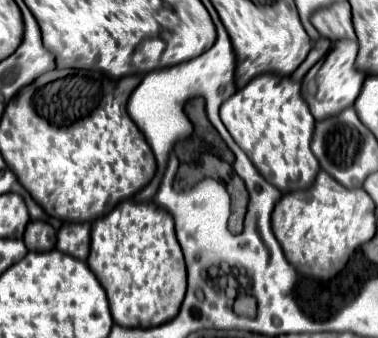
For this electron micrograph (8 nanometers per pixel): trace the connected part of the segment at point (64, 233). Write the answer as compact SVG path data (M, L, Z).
M89 222L63 224L57 234L57 248L63 254L71 254L77 260L85 260L89 256L89 232Z

